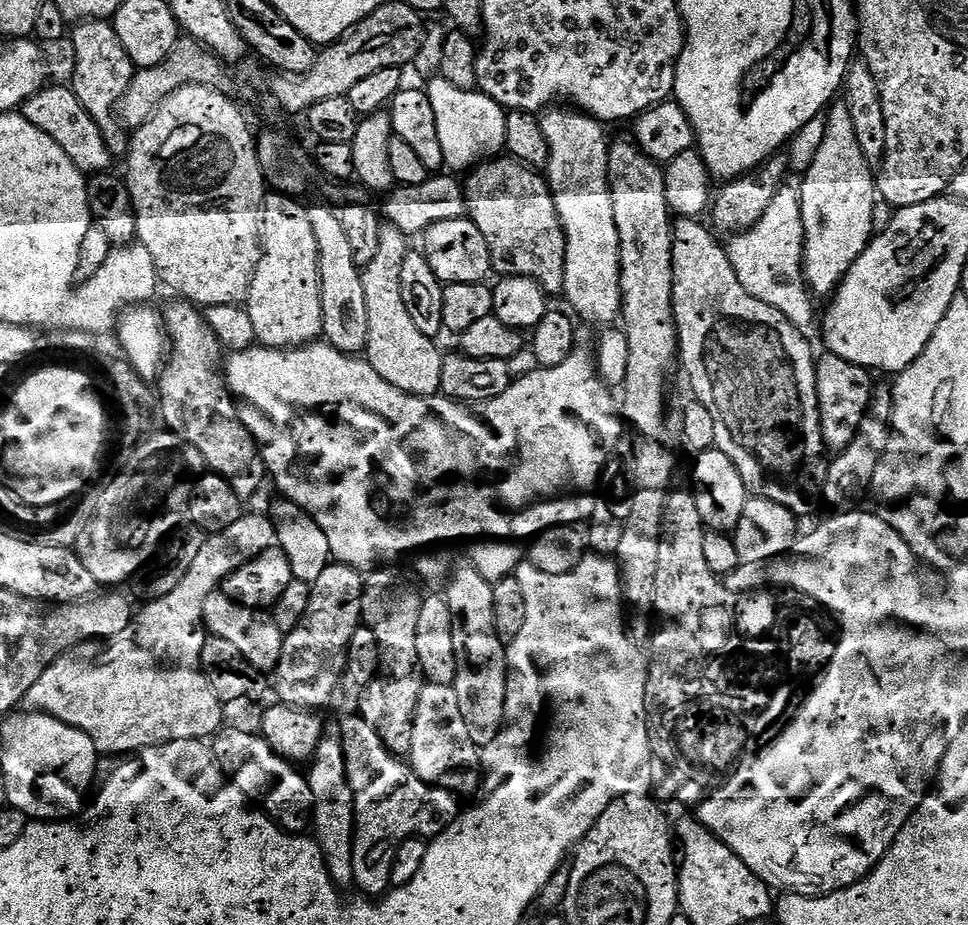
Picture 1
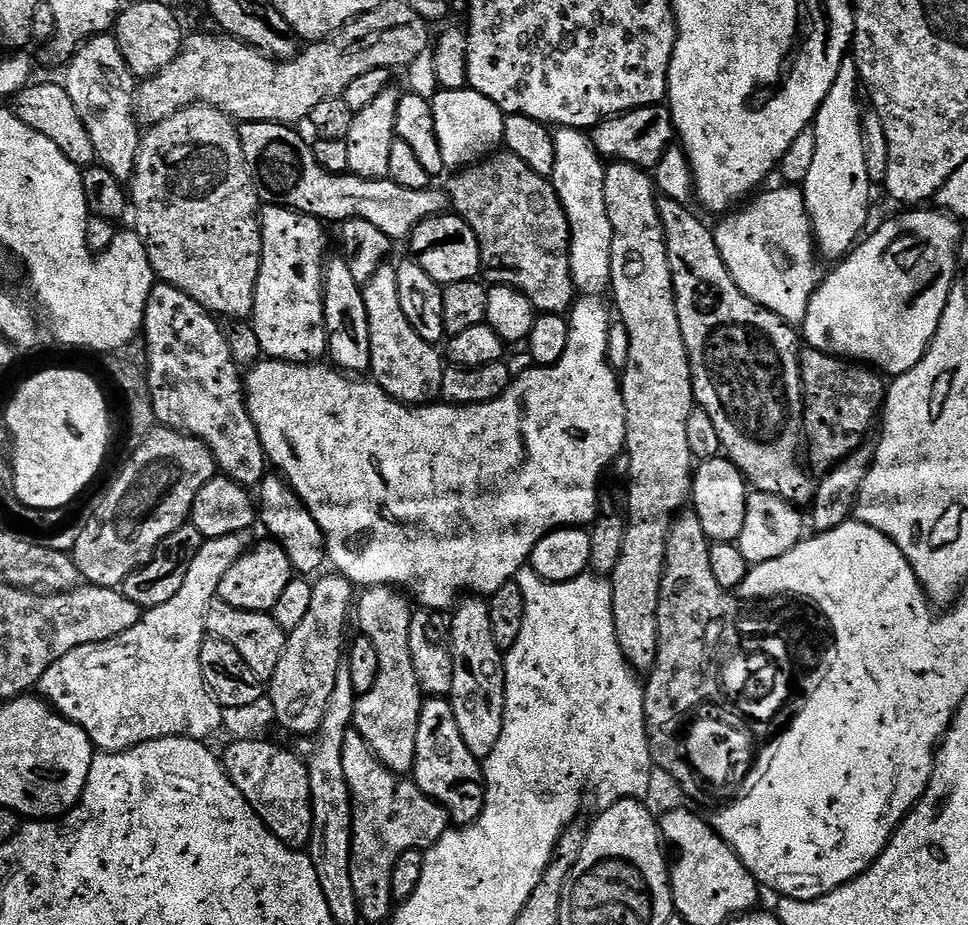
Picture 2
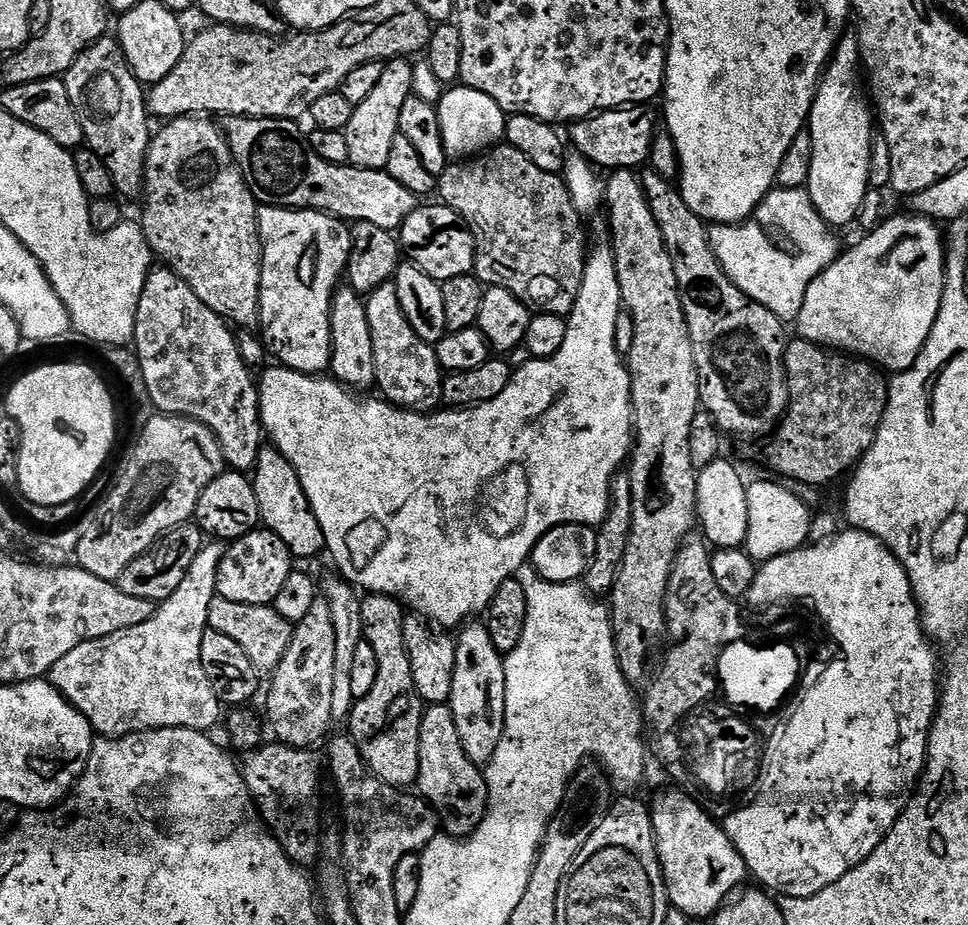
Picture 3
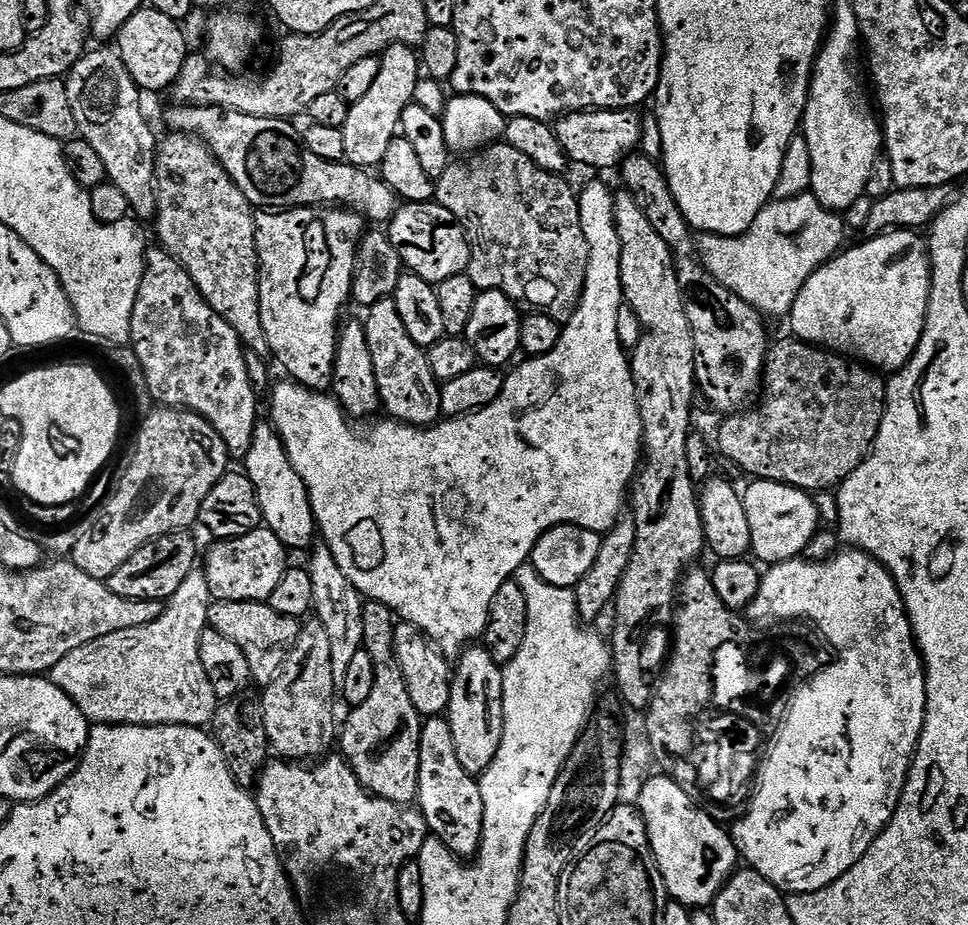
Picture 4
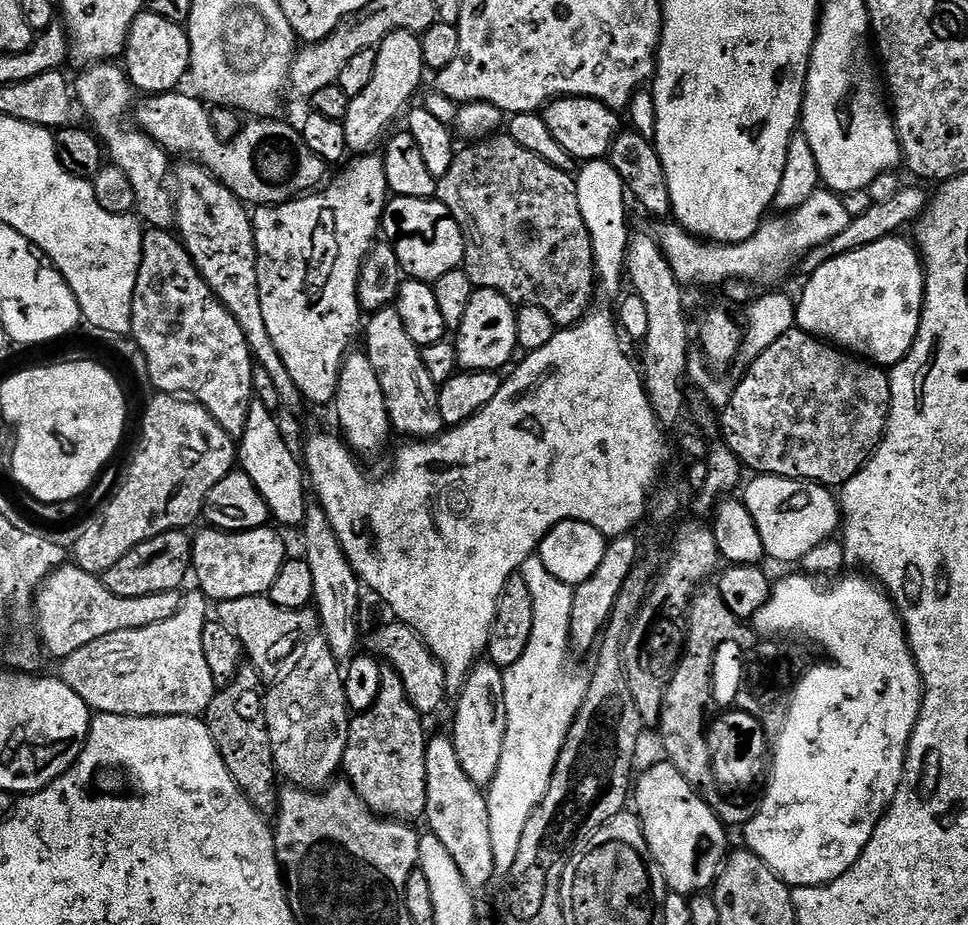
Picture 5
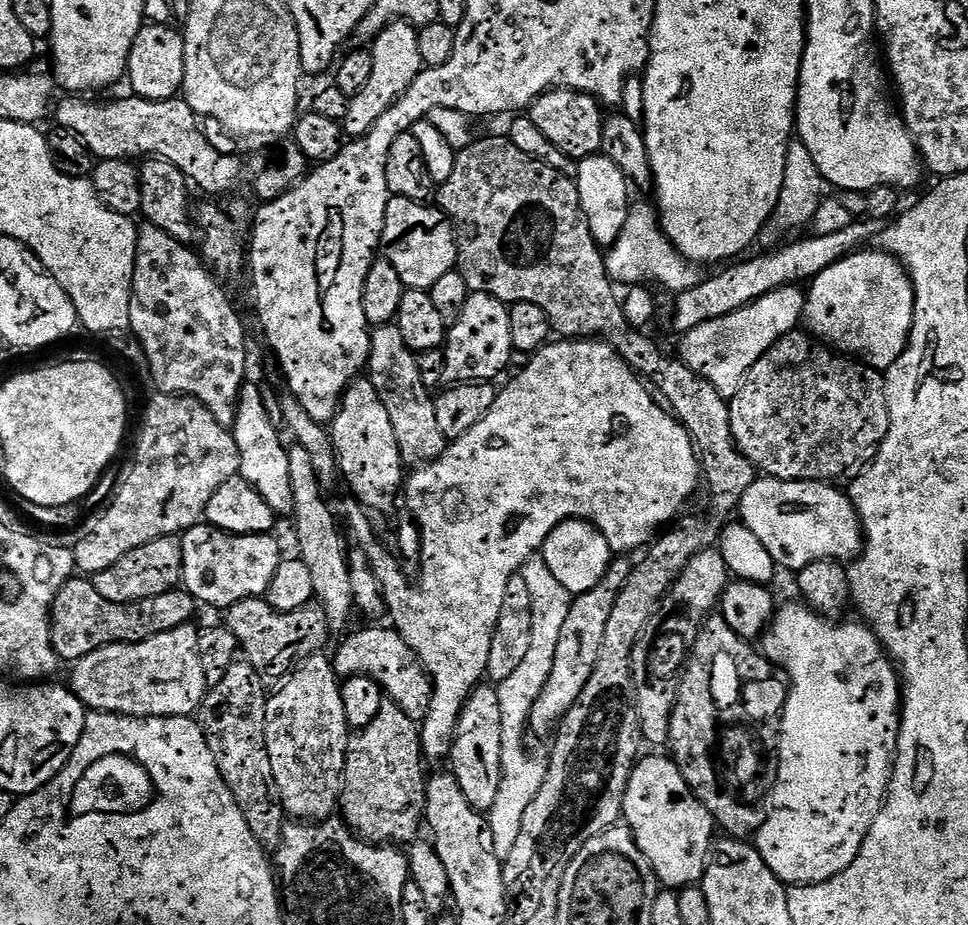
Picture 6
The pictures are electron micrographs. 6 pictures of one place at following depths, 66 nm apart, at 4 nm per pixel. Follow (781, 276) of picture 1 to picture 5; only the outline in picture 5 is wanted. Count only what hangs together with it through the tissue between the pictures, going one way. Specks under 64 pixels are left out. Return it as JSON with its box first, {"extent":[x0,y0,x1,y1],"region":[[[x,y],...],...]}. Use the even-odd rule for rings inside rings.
{"extent":[662,190,853,288],"region":[[[827,190],[809,191],[806,202],[802,202],[802,206],[798,206],[793,212],[785,212],[779,217],[780,221],[765,219],[757,232],[752,235],[746,242],[738,242],[737,244],[714,244],[708,242],[697,243],[696,252],[701,256],[700,265],[697,266],[696,272],[700,276],[692,276],[692,244],[693,237],[679,227],[672,226],[668,232],[668,237],[662,240],[664,257],[668,259],[668,264],[672,267],[672,273],[677,283],[681,286],[689,284],[692,288],[708,288],[711,284],[723,286],[734,280],[743,280],[745,282],[753,282],[757,280],[760,284],[766,284],[772,280],[776,280],[786,271],[790,264],[795,265],[804,259],[808,253],[813,252],[818,246],[822,246],[826,242],[830,242],[830,238],[838,238],[838,234],[842,234],[842,230],[846,230],[846,226],[850,226],[853,213],[848,212],[848,208],[843,204],[841,197],[835,192]]]}

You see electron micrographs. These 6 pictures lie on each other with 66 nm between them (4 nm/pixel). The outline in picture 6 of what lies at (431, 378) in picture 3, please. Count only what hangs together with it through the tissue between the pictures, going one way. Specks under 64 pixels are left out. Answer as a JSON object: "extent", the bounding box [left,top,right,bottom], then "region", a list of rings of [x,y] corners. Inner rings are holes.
{"extent":[366,323,450,466],"region":[[[395,323],[373,327],[370,335],[372,345],[368,354],[366,376],[372,381],[374,390],[378,390],[382,406],[386,406],[386,414],[390,414],[390,423],[394,425],[394,438],[398,438],[400,459],[412,466],[437,460],[450,441],[438,427],[438,414],[434,414],[436,401],[419,372],[417,353],[406,346],[406,338],[402,338],[402,330],[397,328]]]}

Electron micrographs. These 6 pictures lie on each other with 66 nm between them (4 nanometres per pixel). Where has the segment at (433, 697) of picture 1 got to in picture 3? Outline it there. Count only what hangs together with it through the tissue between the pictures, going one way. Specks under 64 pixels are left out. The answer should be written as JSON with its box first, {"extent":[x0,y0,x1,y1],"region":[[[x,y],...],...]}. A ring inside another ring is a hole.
{"extent":[419,704,488,838],"region":[[[445,704],[424,708],[420,727],[419,795],[436,811],[439,827],[449,836],[467,838],[484,821],[488,813],[488,782],[481,765],[470,762],[454,726],[454,714]]]}

